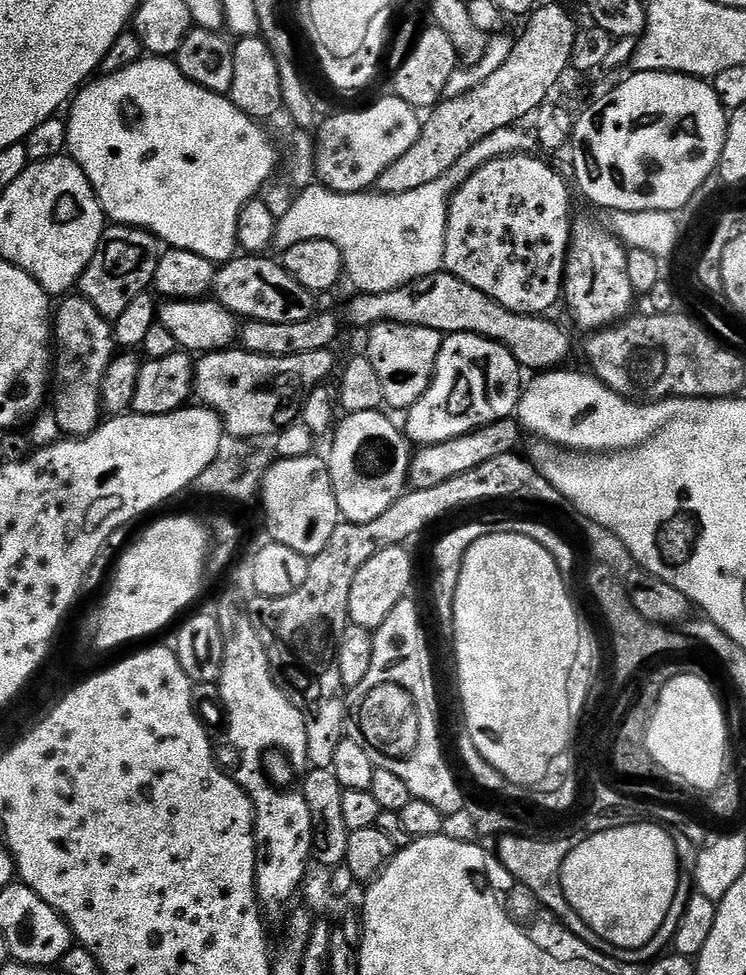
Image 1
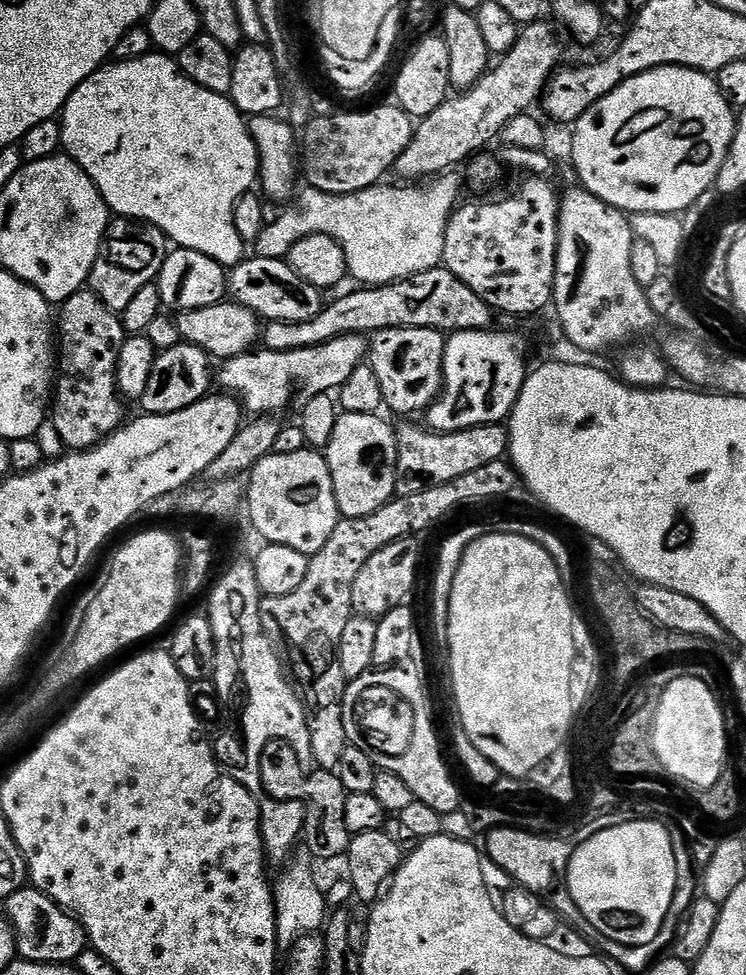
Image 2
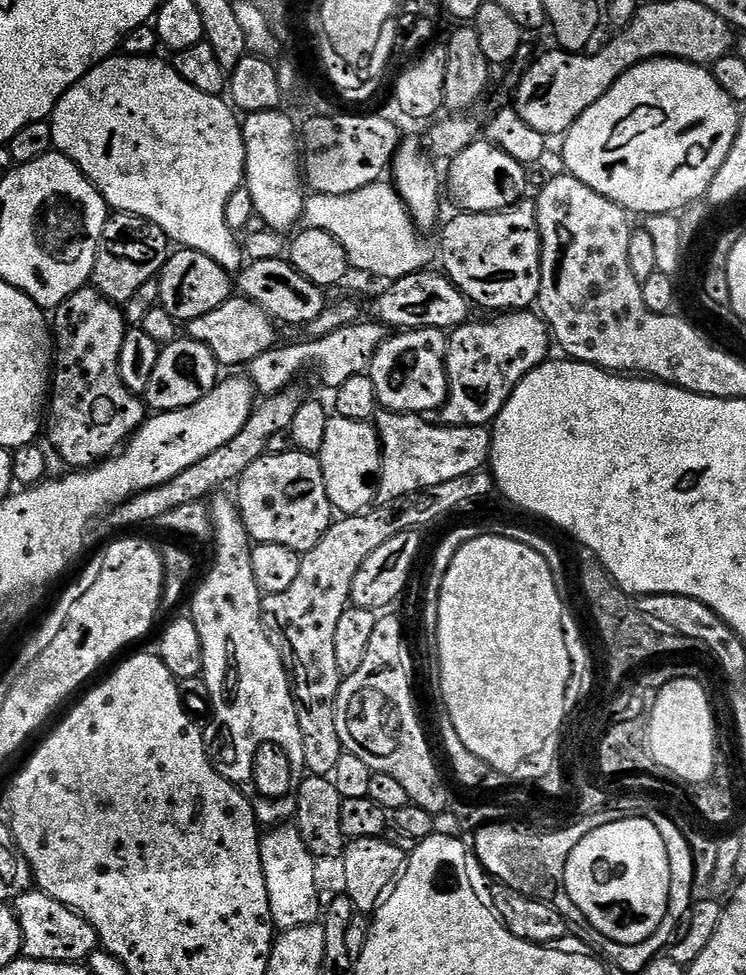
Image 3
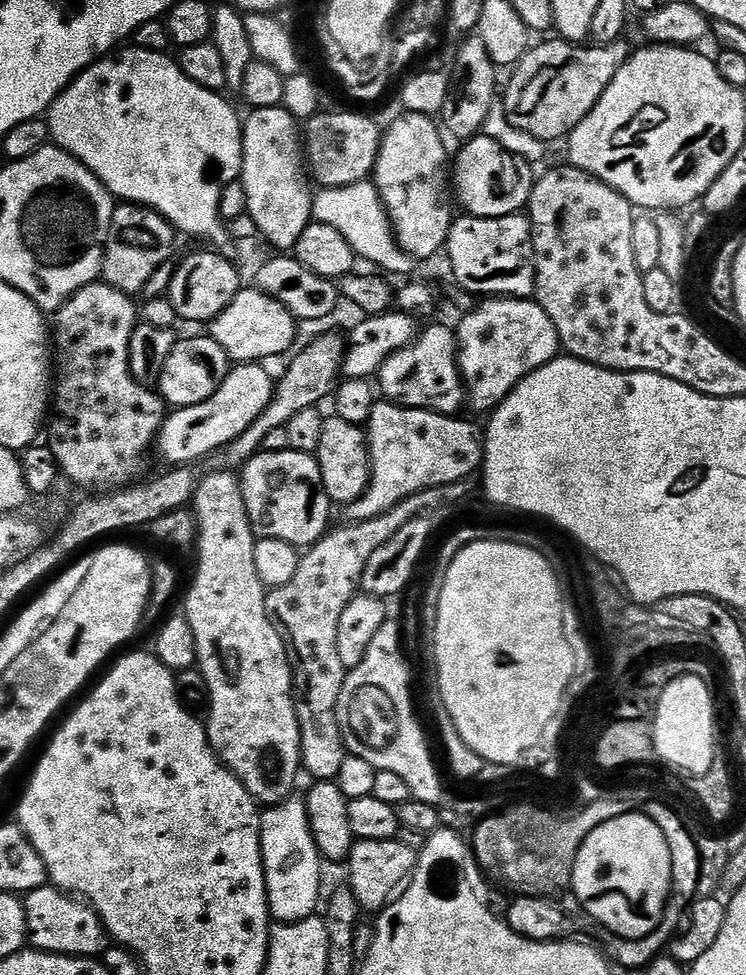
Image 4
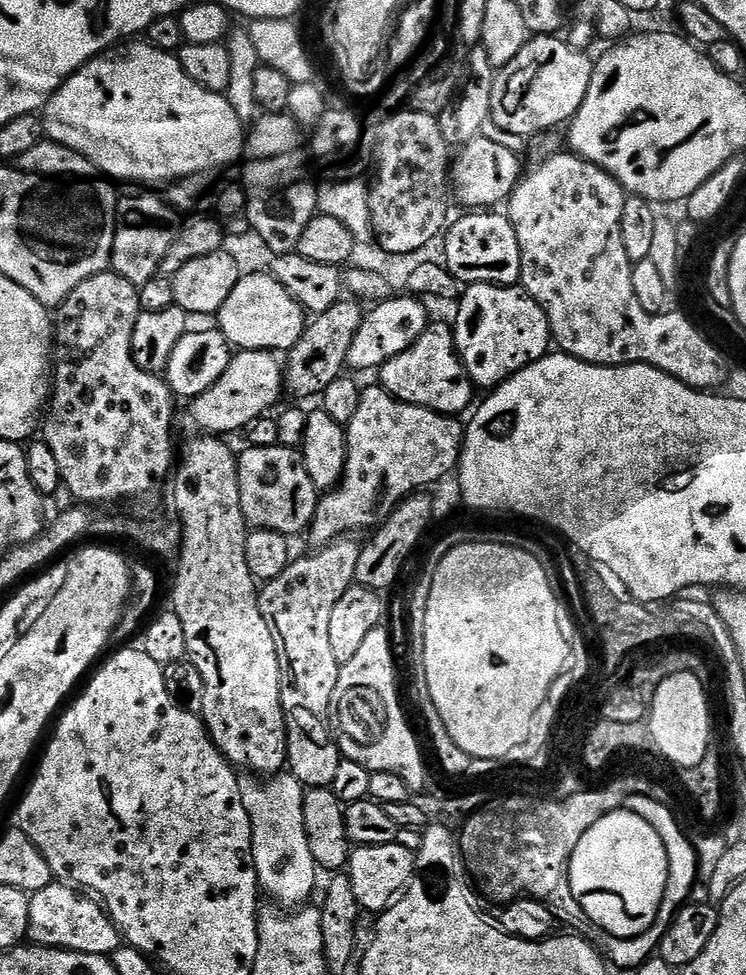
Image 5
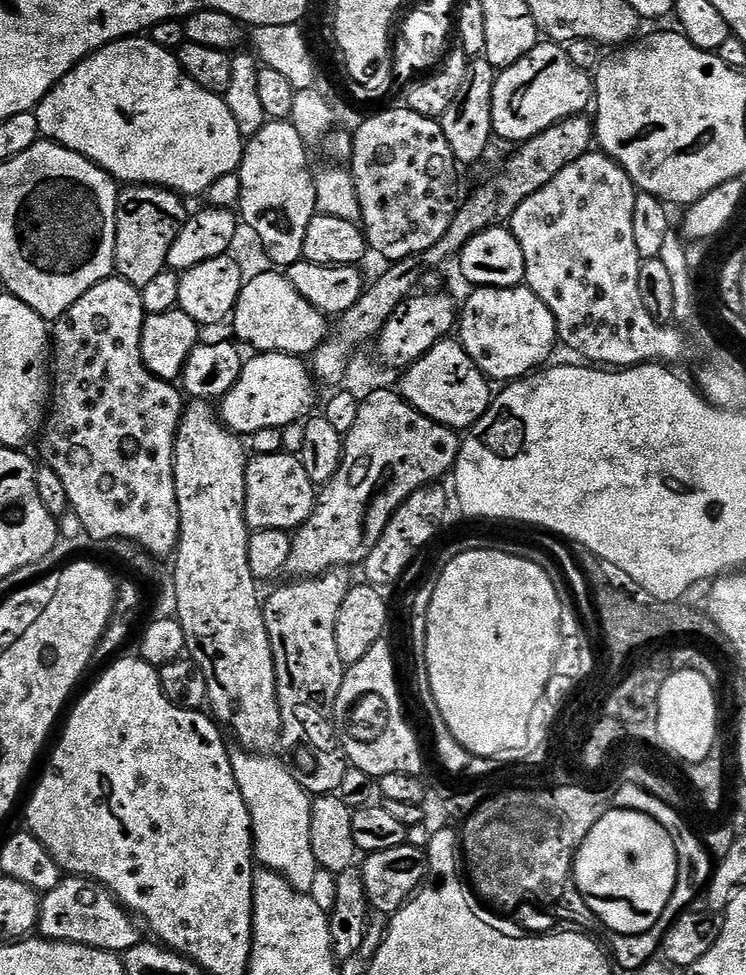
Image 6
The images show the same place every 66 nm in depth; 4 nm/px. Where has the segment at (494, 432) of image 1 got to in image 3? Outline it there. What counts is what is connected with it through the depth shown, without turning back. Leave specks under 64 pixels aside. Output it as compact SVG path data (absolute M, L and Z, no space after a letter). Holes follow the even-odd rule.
M387 410L381 411L379 415L375 417L374 427L380 434L381 441L383 443L383 475L378 485L378 496L381 501L397 500L403 496L409 496L415 492L424 492L427 488L433 488L434 486L442 486L442 482L450 482L454 478L462 478L462 474L474 474L481 471L492 459L492 434L491 431L485 425L482 424L453 424L451 426L437 422L437 424L431 424L431 419L425 418L420 414L413 414L410 412L390 412Z

